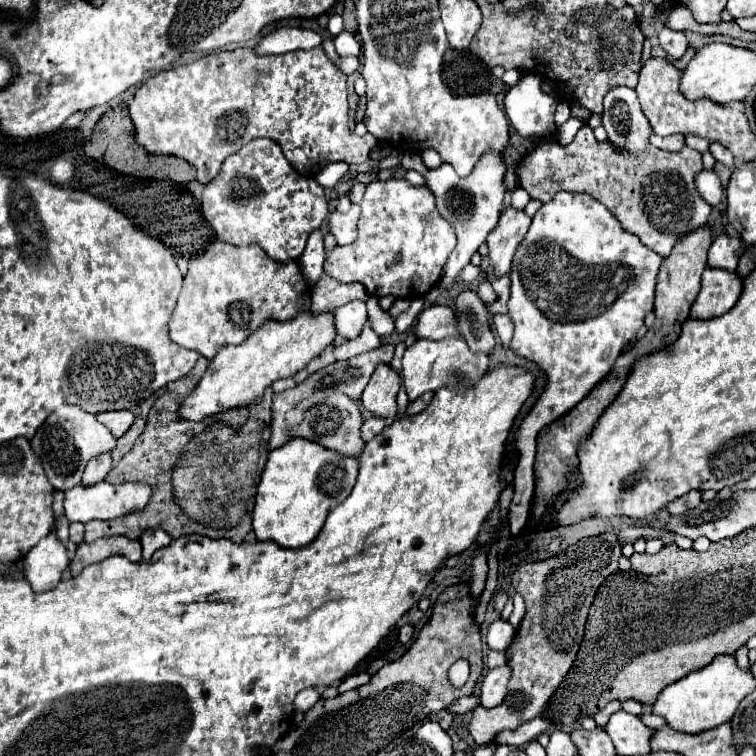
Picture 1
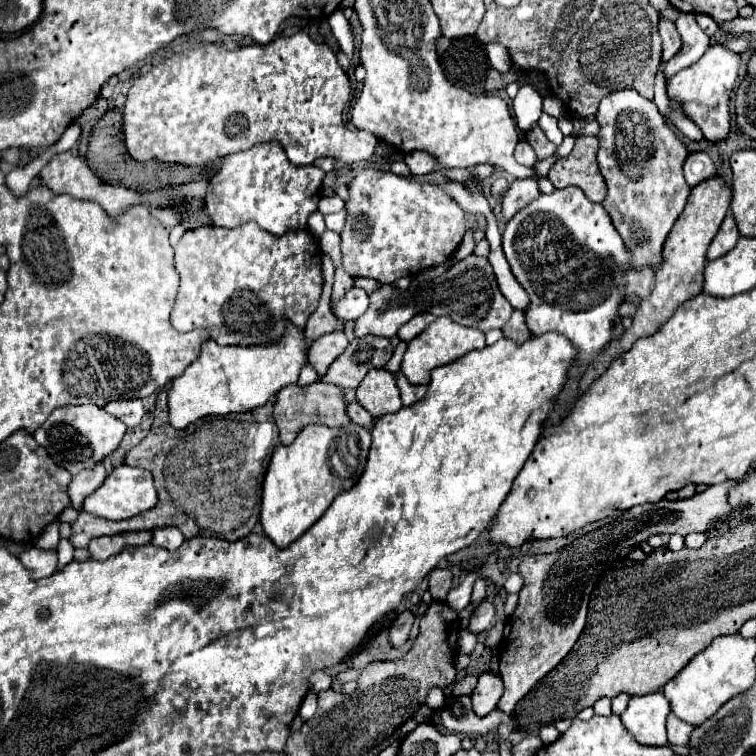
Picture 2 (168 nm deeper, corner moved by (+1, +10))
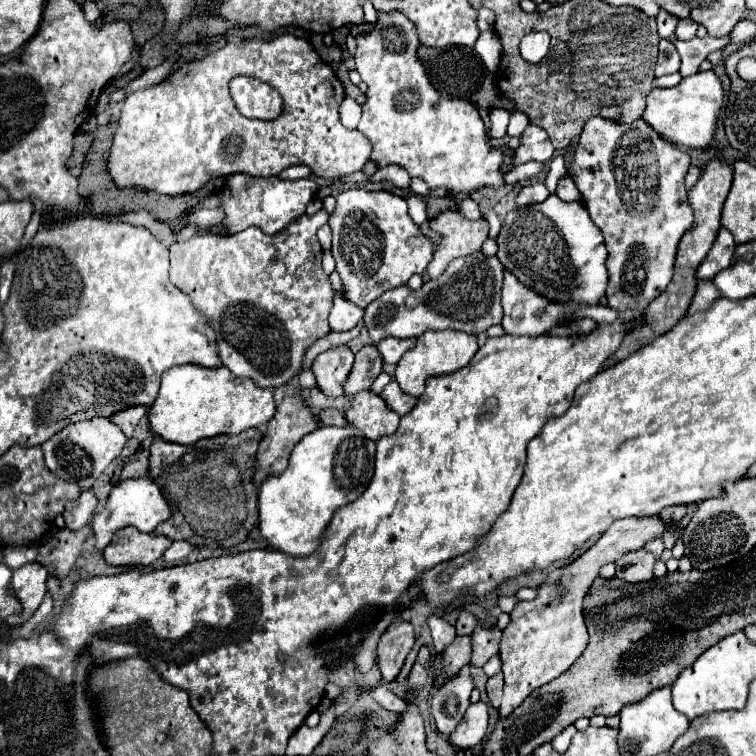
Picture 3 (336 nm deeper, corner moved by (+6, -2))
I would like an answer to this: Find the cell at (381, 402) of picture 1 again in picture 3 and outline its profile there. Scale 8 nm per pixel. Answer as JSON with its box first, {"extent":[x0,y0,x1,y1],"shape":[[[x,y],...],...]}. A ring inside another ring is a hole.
{"extent":[346,390,400,440],"shape":[[[366,390],[354,396],[354,406],[346,412],[346,420],[348,424],[360,428],[370,440],[378,440],[396,432],[400,416],[386,408],[378,394]]]}

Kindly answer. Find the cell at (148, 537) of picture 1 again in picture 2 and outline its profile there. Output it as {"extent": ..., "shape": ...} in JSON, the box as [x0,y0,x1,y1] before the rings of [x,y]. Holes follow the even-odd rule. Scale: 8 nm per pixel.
{"extent":[151,526,185,550],"shape":[[[175,526],[153,528],[151,532],[153,532],[153,540],[151,540],[151,544],[153,544],[153,546],[167,548],[167,550],[175,550],[175,548],[179,548],[179,544],[185,540],[183,534],[181,534]]]}

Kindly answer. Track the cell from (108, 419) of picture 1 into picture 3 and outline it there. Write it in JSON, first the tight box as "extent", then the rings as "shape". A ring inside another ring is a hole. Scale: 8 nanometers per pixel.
{"extent":[110,406,146,438],"shape":[[[132,406],[132,408],[126,408],[122,412],[116,412],[114,416],[110,416],[110,420],[114,424],[118,424],[122,428],[122,432],[130,438],[136,424],[140,422],[140,418],[146,414],[146,406]]]}

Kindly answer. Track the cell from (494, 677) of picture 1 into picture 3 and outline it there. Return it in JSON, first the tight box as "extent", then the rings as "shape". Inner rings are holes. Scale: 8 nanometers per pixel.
{"extent":[448,702,488,754],"shape":[[[484,702],[470,704],[460,724],[448,736],[454,754],[470,750],[482,742],[488,728],[488,706]]]}

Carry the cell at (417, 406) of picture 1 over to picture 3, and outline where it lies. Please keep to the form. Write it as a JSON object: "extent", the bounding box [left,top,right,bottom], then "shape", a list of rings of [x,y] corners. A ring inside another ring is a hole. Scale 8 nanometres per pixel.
{"extent":[380,380,416,416],"shape":[[[390,380],[390,384],[382,390],[380,396],[382,396],[382,400],[386,402],[386,406],[388,406],[390,410],[394,410],[398,416],[408,414],[408,412],[414,408],[414,404],[416,404],[416,398],[404,394],[404,392],[400,390],[400,386],[398,386],[396,380]]]}

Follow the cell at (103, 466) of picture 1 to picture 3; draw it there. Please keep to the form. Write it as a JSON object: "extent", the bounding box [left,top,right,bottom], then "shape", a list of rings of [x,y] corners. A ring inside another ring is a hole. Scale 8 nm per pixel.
{"extent":[62,490,98,530],"shape":[[[84,490],[82,496],[78,496],[76,500],[72,500],[64,508],[62,516],[64,516],[66,528],[68,530],[80,530],[80,528],[84,528],[90,522],[96,506],[98,506],[98,500],[92,494],[92,490]]]}

